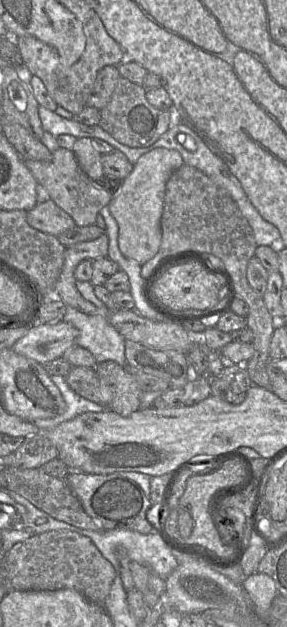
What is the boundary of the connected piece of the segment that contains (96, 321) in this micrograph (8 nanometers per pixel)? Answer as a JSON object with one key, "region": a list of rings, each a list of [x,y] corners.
{"region":[[[77,280],[76,288],[83,298],[90,301],[99,309],[99,314],[89,315],[71,306],[66,307],[66,313],[63,316],[63,321],[71,323],[78,330],[76,345],[89,350],[95,357],[97,364],[111,360],[121,366],[125,366],[125,338],[108,321],[108,314],[110,313],[109,308],[95,295],[94,286],[90,281]]]}

